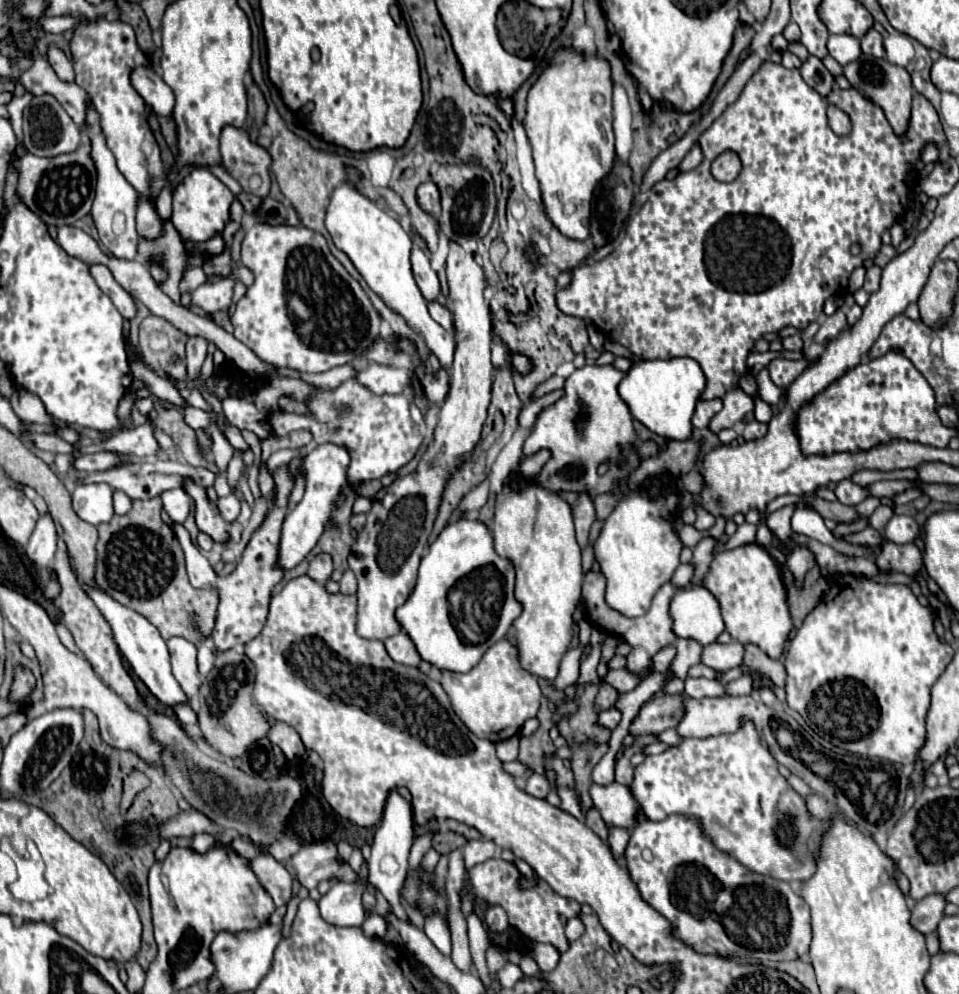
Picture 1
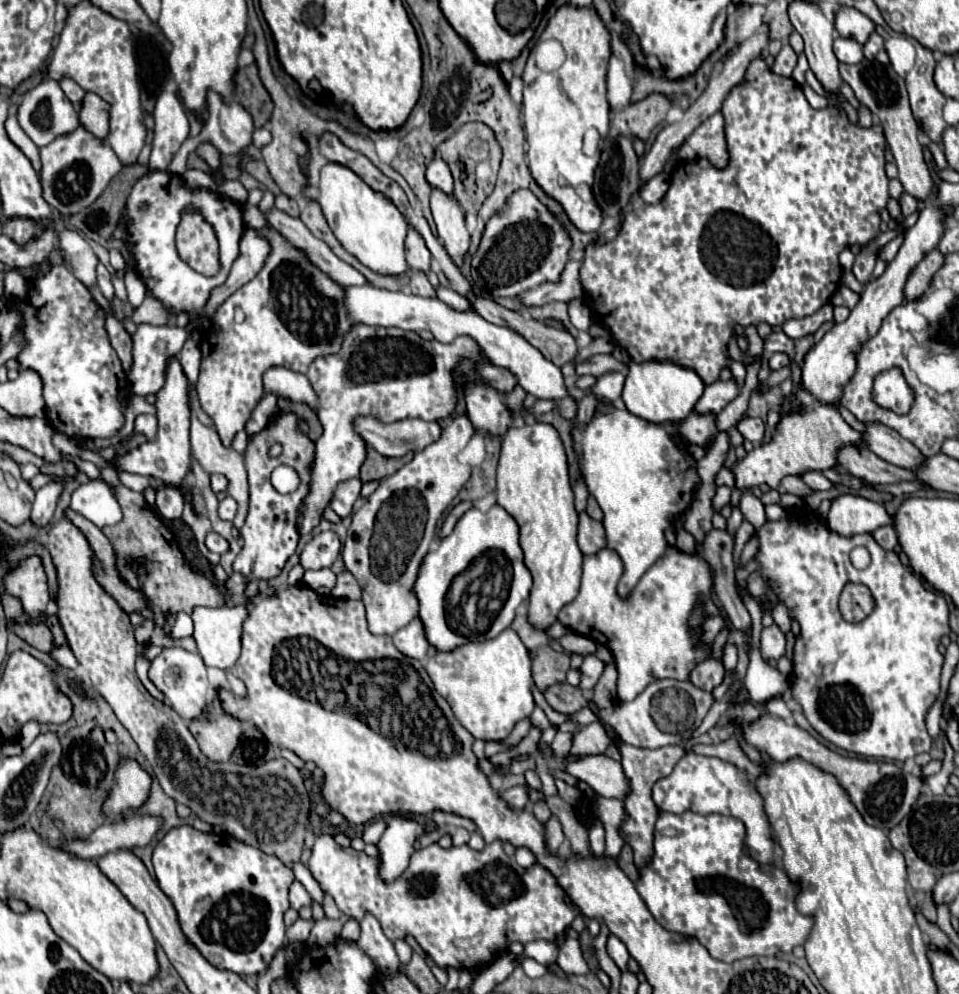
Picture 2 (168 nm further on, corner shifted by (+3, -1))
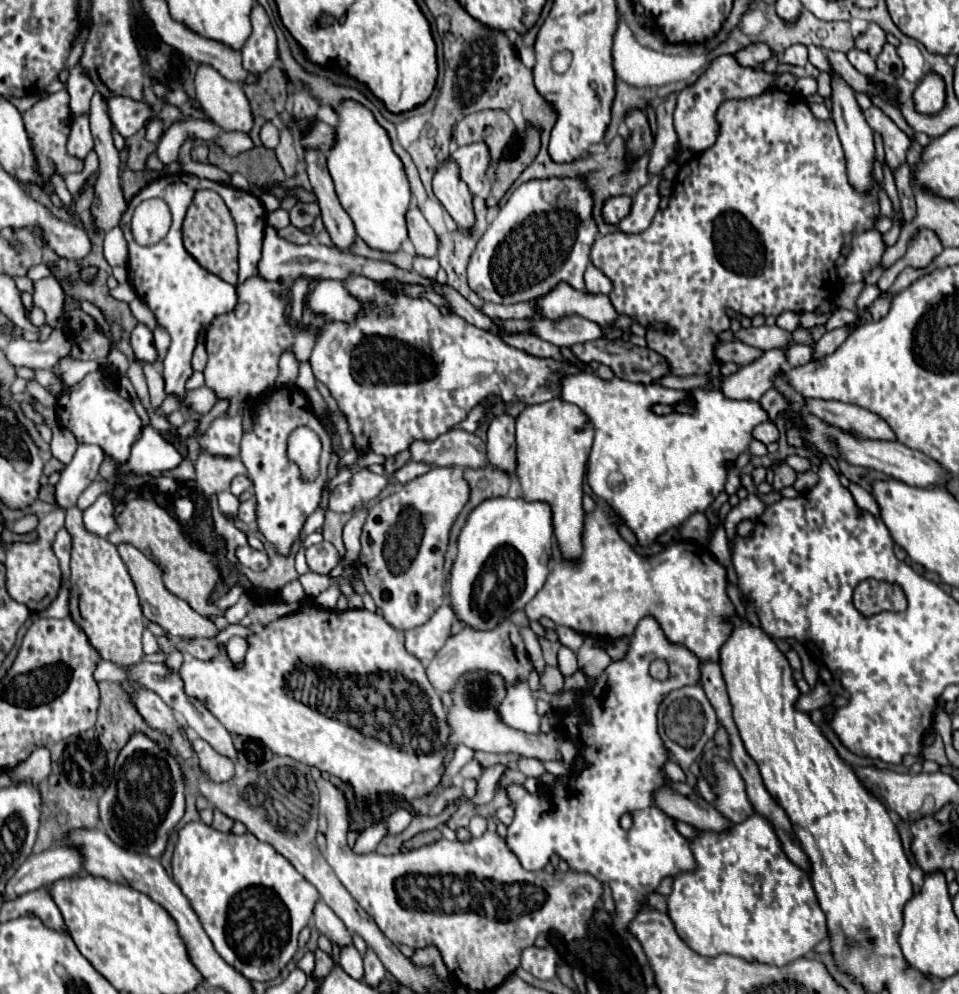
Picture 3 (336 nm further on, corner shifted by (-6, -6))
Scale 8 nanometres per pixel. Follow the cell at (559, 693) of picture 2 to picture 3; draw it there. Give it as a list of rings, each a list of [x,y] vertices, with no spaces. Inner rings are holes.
[[[547,666],[545,674],[541,676],[541,684],[543,684],[543,690],[545,692],[549,692],[549,694],[561,694],[563,692],[563,686],[565,686],[565,678],[559,672],[559,668]]]

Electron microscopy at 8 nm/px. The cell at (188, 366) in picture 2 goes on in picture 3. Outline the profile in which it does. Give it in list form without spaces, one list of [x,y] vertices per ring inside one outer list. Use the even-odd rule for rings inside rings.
[[[199,344],[195,348],[195,352],[193,352],[193,370],[195,372],[203,372],[205,364],[207,364],[207,352],[205,352],[205,346]]]

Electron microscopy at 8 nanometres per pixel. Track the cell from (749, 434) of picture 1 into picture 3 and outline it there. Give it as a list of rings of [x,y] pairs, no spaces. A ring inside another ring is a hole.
[[[763,422],[763,424],[757,424],[753,428],[753,438],[763,442],[763,444],[771,444],[771,442],[777,442],[779,438],[779,430],[773,422]]]

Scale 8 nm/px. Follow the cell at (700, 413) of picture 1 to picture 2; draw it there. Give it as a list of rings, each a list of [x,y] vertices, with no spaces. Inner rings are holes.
[[[734,377],[728,379],[728,381],[718,379],[716,383],[710,383],[704,389],[704,395],[696,403],[696,411],[700,411],[700,413],[710,413],[710,411],[720,413],[738,393],[740,393],[740,387],[738,387]]]

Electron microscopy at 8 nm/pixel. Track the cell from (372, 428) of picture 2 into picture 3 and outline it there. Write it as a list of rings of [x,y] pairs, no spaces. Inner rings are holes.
[[[449,430],[435,440],[415,440],[409,446],[411,460],[429,466],[471,466],[481,468],[485,460],[485,442],[465,430]]]

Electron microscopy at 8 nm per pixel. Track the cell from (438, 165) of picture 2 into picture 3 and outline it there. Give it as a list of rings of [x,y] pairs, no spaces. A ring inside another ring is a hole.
[[[469,144],[461,146],[449,156],[457,168],[459,168],[459,178],[469,186],[473,194],[479,194],[485,186],[485,170],[489,166],[489,152],[485,144]]]

